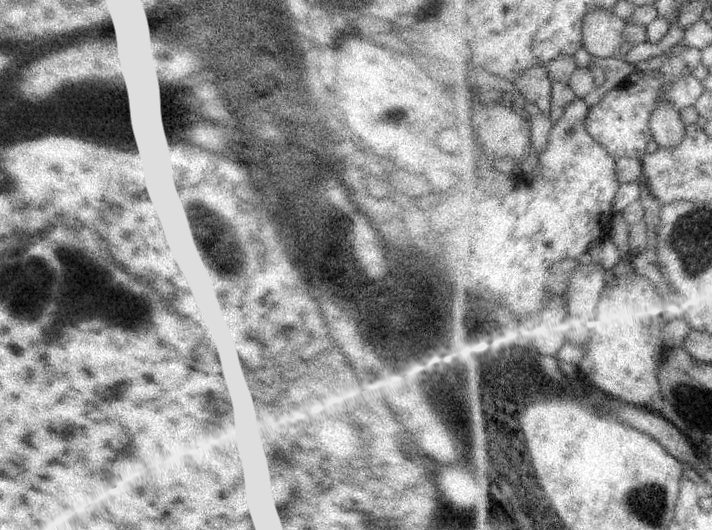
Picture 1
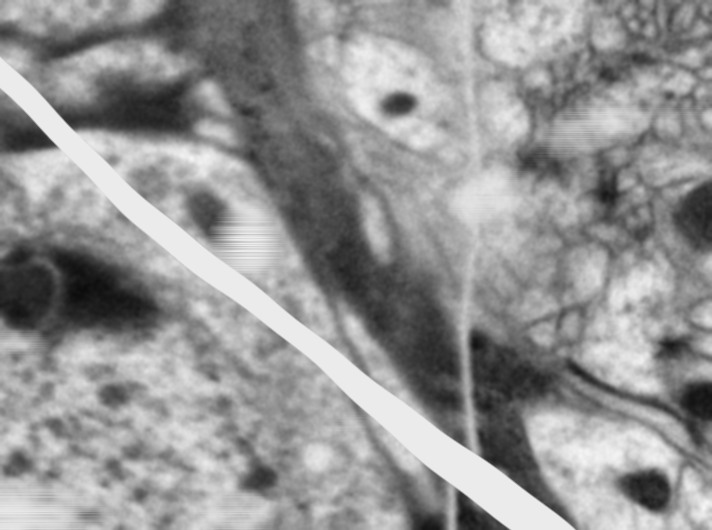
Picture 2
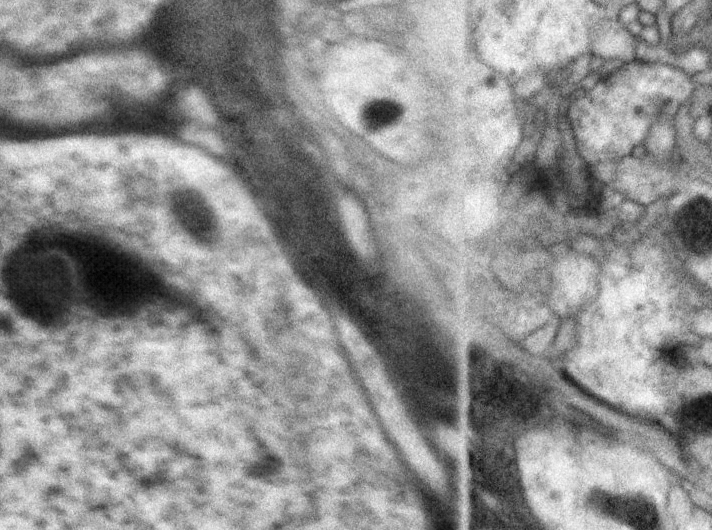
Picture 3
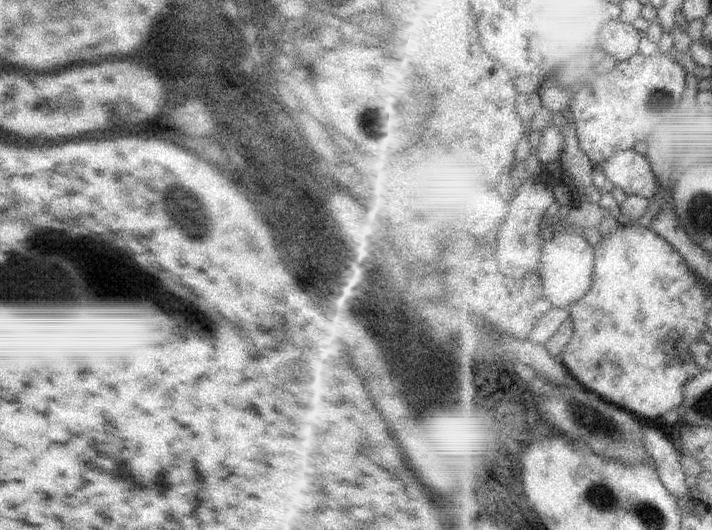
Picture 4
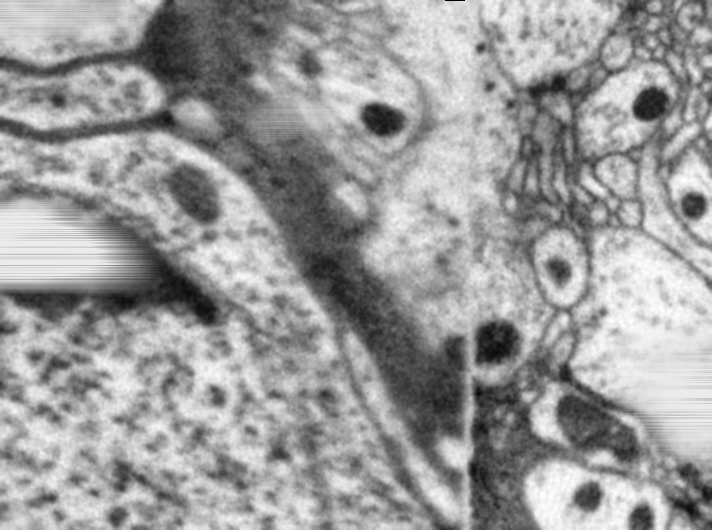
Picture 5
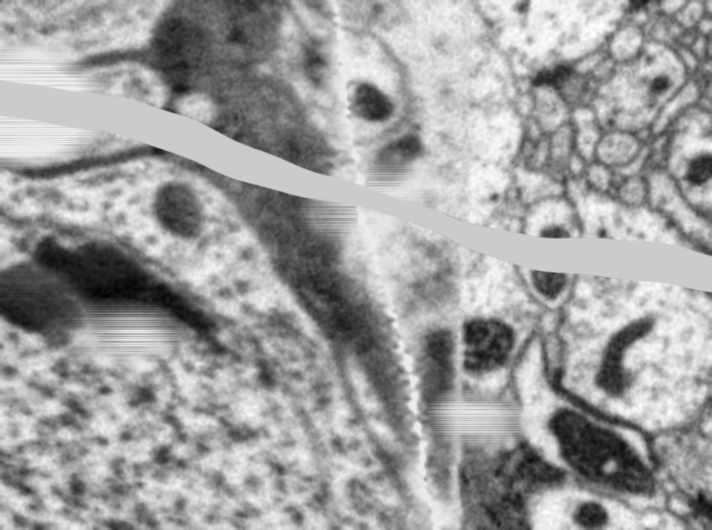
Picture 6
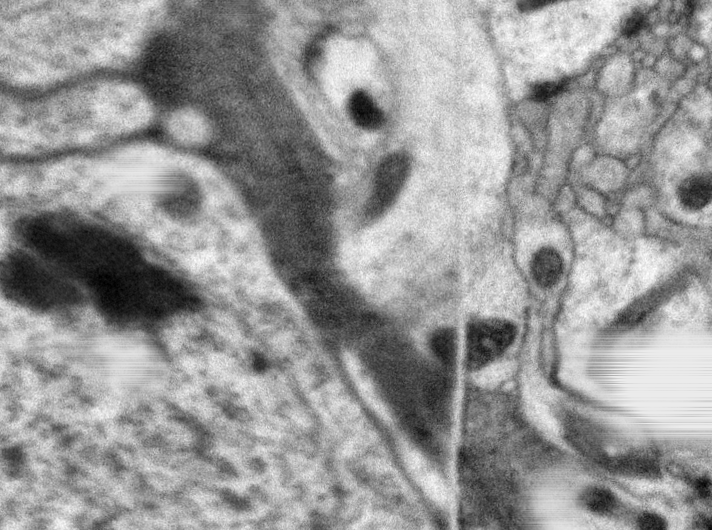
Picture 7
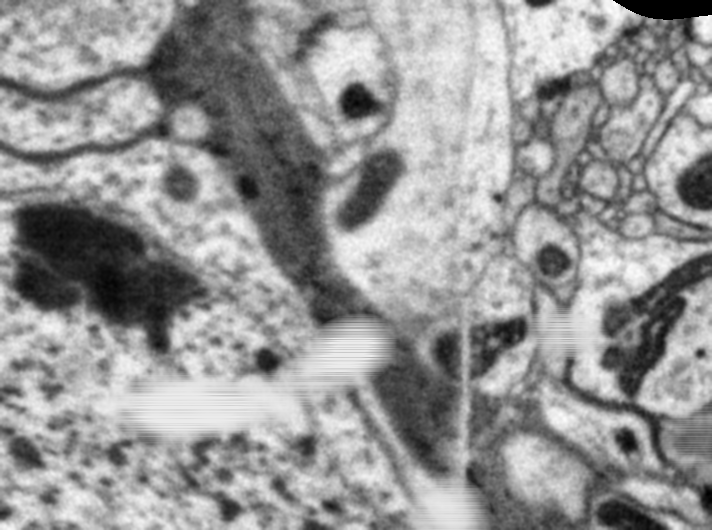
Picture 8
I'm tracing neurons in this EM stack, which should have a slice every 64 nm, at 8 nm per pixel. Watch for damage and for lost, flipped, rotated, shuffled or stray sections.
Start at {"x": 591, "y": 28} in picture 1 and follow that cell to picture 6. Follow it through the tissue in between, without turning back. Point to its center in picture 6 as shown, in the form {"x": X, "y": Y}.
{"x": 626, "y": 44}

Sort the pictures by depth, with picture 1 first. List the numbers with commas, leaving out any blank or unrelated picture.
1, 2, 3, 4, 5, 6, 7, 8

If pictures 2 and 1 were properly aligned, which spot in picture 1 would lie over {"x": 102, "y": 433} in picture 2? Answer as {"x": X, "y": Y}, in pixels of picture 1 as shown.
{"x": 96, "y": 434}

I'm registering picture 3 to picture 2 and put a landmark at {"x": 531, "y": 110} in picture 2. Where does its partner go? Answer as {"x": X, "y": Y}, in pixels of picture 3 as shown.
{"x": 522, "y": 118}

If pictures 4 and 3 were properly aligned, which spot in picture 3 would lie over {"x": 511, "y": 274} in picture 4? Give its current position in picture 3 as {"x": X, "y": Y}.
{"x": 509, "y": 280}

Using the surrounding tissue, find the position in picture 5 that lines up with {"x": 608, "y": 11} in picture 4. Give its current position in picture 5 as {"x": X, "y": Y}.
{"x": 607, "y": 16}

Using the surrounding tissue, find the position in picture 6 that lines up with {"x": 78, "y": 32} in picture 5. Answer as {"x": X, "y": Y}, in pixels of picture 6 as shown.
{"x": 84, "y": 27}

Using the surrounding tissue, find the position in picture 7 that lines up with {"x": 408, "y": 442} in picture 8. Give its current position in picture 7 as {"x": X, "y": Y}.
{"x": 406, "y": 429}

